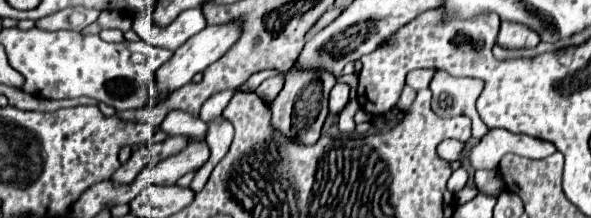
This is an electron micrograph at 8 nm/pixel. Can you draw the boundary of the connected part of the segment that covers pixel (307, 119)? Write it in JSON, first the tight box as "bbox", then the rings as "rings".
{"bbox":[270,68,336,144],"rings":[[[294,68],[286,74],[286,84],[282,88],[282,92],[276,96],[276,100],[270,104],[272,110],[272,126],[276,130],[280,130],[284,136],[288,136],[288,130],[292,130],[292,134],[288,138],[296,138],[302,140],[300,144],[314,144],[320,138],[320,130],[322,124],[328,116],[328,94],[334,88],[336,78],[328,72],[328,70],[302,70],[302,68]]]}

